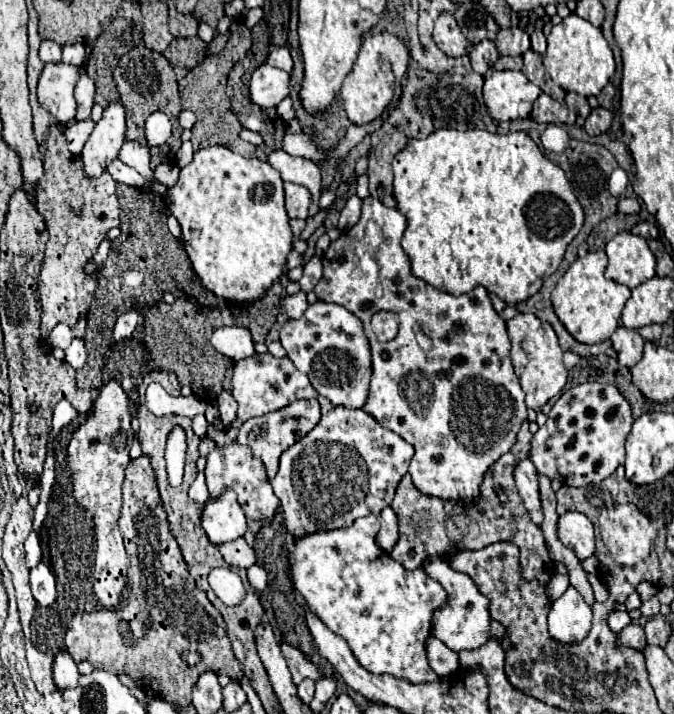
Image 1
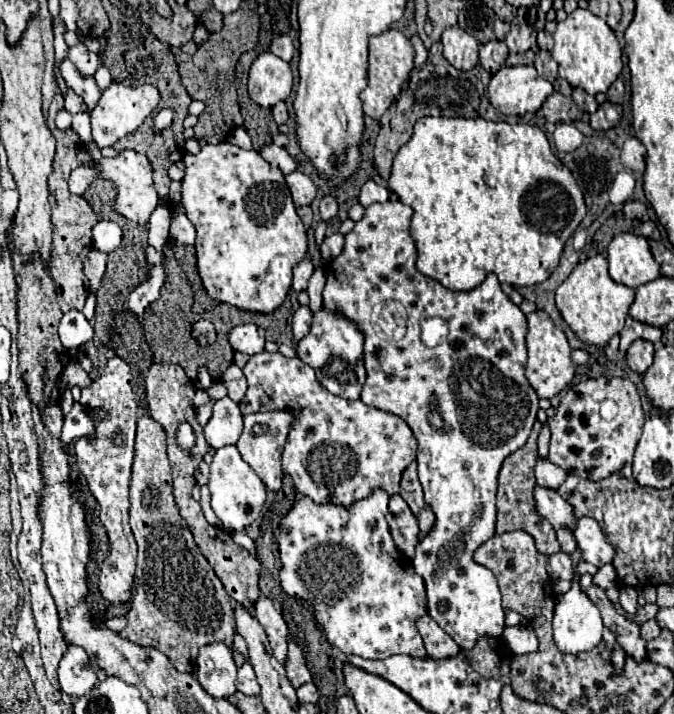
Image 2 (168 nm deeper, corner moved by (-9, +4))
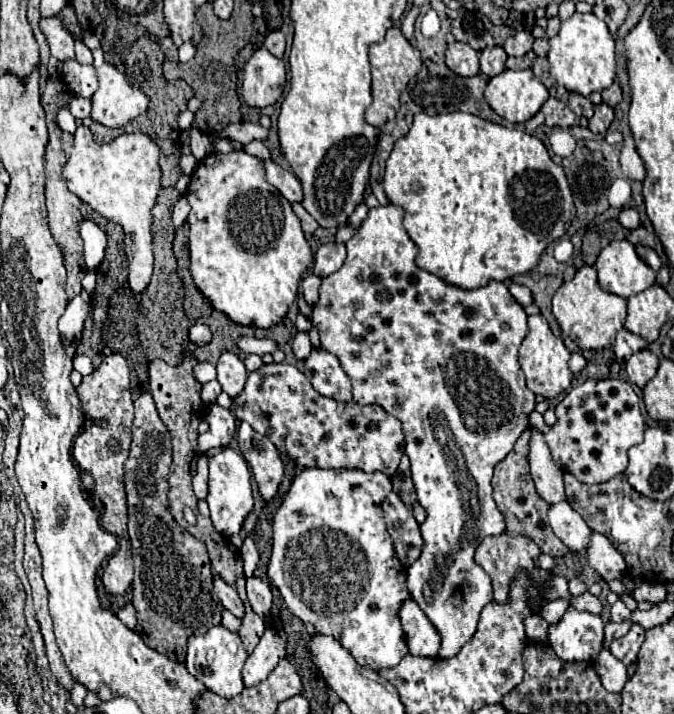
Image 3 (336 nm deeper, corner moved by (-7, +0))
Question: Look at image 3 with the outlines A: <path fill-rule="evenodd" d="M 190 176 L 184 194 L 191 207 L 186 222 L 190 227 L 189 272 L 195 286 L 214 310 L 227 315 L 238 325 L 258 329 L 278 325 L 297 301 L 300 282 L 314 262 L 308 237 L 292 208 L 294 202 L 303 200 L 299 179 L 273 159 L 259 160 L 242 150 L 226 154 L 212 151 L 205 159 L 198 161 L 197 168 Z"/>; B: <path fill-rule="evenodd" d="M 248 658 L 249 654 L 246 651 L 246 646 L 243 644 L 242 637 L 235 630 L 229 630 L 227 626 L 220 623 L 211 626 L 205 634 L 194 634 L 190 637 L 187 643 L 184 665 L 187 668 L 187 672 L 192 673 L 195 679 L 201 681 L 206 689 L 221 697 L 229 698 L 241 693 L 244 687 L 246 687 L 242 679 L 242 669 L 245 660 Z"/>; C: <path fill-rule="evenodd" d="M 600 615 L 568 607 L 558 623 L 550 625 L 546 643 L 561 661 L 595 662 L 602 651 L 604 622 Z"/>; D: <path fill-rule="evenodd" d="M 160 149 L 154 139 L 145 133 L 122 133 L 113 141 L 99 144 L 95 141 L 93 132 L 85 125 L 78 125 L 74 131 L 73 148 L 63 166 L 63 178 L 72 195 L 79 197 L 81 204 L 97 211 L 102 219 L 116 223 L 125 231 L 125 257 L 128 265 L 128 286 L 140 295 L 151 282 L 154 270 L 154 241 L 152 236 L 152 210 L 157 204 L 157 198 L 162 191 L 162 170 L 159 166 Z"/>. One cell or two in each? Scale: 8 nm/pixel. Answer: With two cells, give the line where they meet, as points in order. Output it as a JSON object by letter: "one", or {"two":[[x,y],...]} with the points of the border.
{"A":{"two":[[261,160],[264,179],[291,204]]},"B":"one","C":"one","D":"one"}

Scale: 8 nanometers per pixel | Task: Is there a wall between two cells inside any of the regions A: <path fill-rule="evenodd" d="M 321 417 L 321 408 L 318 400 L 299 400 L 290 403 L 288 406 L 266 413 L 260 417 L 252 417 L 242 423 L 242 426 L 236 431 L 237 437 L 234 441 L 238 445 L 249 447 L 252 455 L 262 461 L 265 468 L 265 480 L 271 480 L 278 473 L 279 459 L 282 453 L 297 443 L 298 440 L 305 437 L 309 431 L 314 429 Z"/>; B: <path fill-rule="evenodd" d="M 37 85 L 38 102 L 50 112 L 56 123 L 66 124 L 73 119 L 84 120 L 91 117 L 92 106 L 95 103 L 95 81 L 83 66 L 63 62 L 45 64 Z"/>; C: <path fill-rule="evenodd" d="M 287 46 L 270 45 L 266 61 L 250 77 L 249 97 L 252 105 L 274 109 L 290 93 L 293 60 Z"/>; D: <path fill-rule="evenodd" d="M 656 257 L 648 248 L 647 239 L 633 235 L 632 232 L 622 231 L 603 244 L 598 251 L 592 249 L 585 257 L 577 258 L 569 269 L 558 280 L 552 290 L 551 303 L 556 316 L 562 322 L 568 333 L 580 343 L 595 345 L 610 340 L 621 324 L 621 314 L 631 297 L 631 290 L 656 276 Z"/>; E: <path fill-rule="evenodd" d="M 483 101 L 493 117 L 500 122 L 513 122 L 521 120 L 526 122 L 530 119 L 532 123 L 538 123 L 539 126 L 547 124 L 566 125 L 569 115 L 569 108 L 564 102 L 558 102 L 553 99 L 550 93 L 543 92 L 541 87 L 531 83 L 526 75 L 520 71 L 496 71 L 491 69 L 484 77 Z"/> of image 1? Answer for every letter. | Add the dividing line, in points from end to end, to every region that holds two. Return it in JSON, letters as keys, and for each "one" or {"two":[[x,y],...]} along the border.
{"A":"one","B":{"two":[[79,66],[78,79],[75,82],[73,92],[76,103],[75,118]]},"C":{"two":[[264,62],[281,68],[288,74]]},"D":{"two":[[602,248],[607,258],[607,265],[603,273],[611,280],[625,284],[631,289]]},"E":{"two":[[543,92],[533,101],[530,118]]}}

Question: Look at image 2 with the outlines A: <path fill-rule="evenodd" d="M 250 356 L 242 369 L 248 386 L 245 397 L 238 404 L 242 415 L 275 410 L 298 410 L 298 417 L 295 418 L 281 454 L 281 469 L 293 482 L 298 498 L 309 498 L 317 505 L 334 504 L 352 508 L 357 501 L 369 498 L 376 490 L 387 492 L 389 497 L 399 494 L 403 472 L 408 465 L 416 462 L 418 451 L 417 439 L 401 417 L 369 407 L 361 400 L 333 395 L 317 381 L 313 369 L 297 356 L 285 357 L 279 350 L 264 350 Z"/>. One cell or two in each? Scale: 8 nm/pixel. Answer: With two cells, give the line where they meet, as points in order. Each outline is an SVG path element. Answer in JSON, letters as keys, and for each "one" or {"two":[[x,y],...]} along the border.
{"A":"one"}

